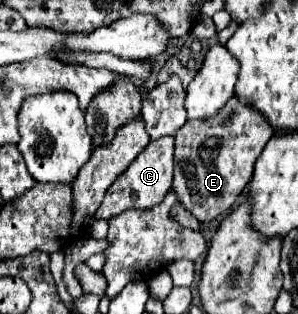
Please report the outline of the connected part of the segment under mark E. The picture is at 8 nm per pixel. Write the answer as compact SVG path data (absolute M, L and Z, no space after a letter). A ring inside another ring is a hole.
M233 95L223 109L215 117L209 117L205 121L187 121L179 133L175 135L175 179L173 189L179 193L181 205L193 213L199 221L213 221L219 215L225 215L237 201L237 197L243 193L247 183L253 177L253 165L257 157L261 155L263 147L271 139L273 129L265 117L255 111L251 105L245 105L237 95ZM233 113L231 121L225 121Z

